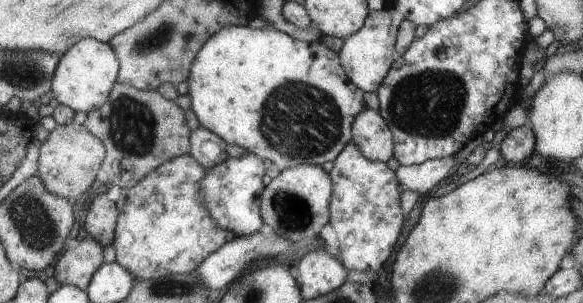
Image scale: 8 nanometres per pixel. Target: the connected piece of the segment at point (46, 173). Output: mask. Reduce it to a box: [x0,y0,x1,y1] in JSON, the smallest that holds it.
[38,124,107,199]

